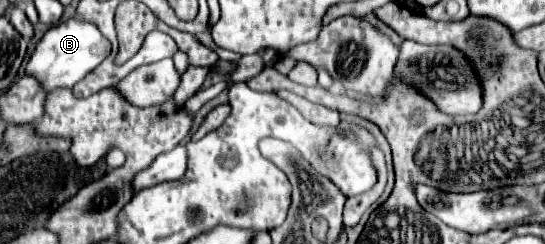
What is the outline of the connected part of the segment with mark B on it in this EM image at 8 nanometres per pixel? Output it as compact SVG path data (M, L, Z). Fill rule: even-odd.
M68 19L64 23L50 27L38 41L26 65L26 75L36 77L36 81L40 81L46 93L52 89L70 89L76 85L76 81L88 75L96 65L100 65L100 61L108 53L110 53L110 41L98 31L96 25L78 19Z

